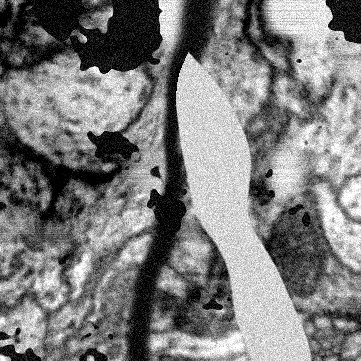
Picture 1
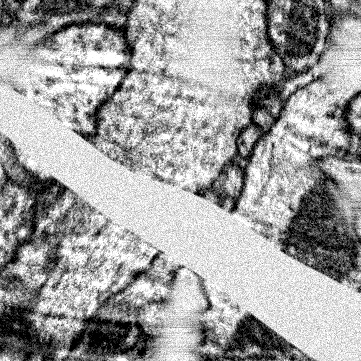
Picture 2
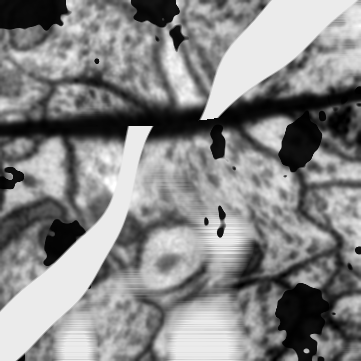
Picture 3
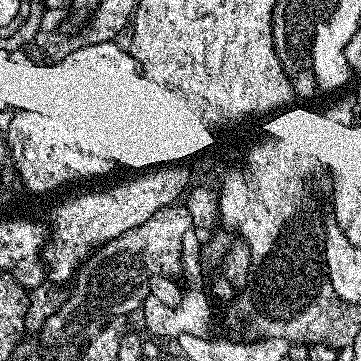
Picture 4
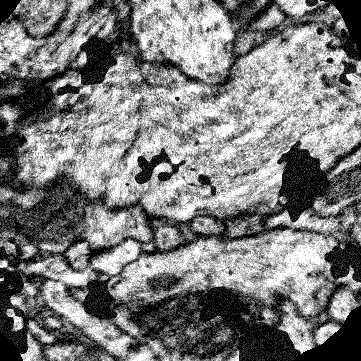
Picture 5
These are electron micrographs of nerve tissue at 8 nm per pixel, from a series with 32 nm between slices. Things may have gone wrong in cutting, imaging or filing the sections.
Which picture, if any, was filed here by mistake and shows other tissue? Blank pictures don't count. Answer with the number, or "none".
3

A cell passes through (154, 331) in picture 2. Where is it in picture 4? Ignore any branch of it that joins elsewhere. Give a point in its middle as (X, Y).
(165, 291)

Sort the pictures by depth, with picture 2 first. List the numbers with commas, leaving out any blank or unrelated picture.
2, 5, 4, 1

